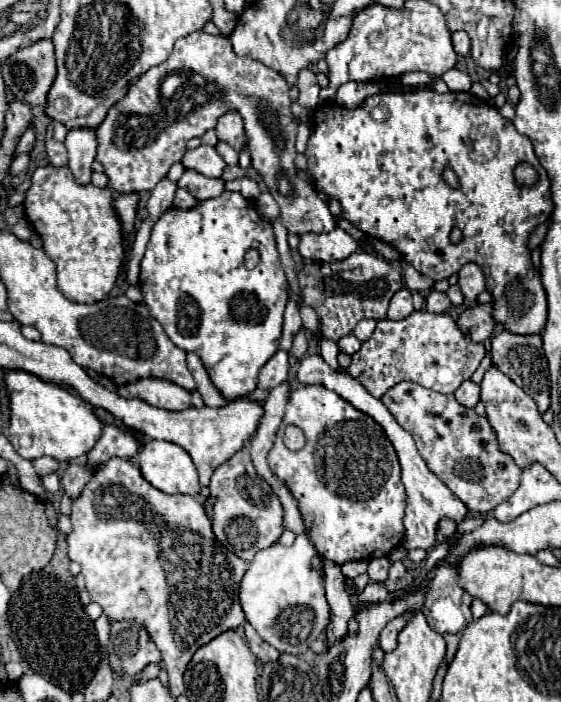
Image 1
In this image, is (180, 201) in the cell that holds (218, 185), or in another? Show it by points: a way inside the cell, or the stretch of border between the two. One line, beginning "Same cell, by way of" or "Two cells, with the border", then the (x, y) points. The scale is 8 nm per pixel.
Two cells, with the border (178, 188), (186, 189), (191, 195), (193, 195), (193, 197), (196, 197), (200, 201)

